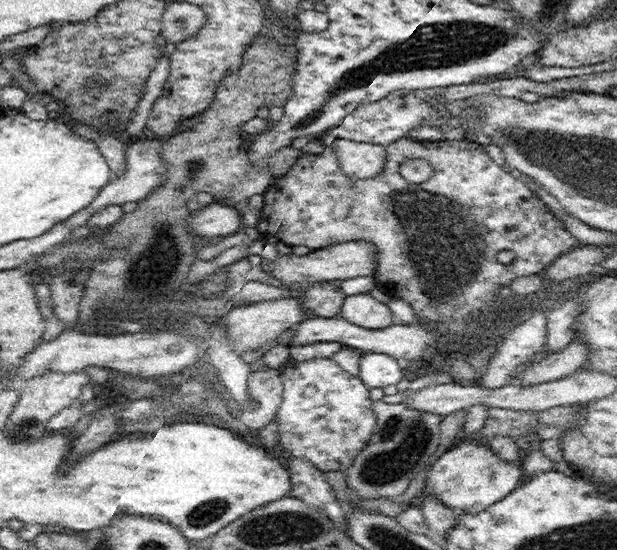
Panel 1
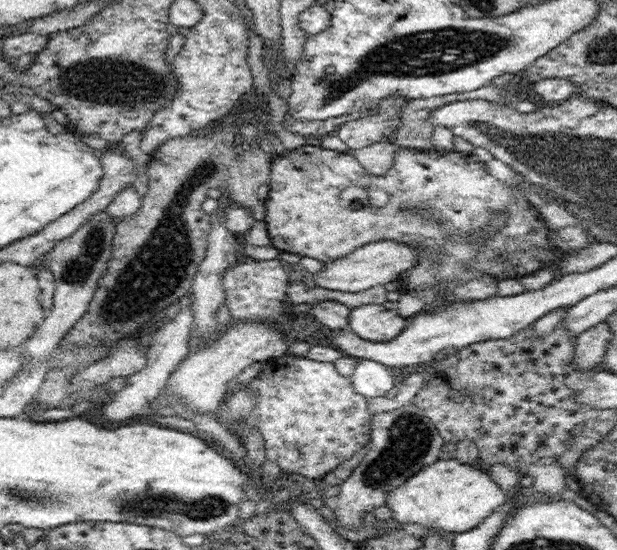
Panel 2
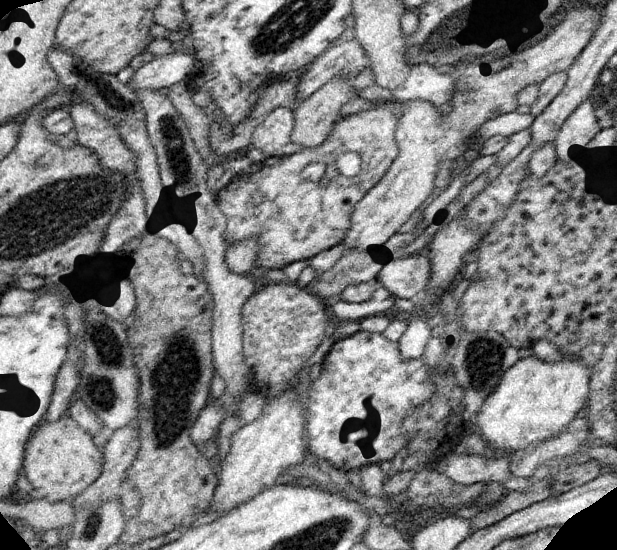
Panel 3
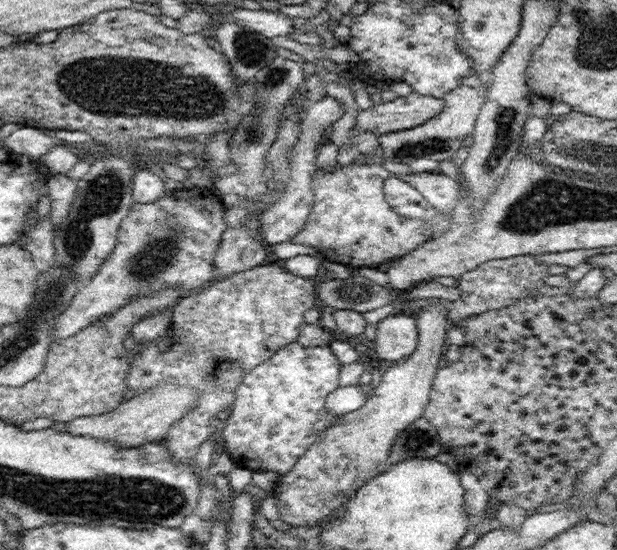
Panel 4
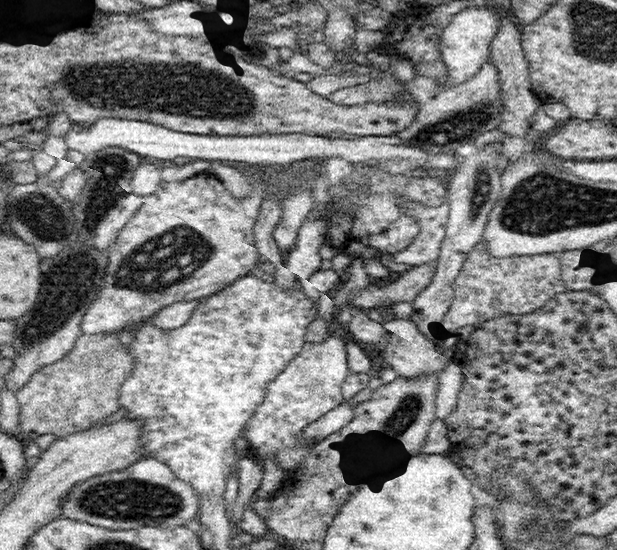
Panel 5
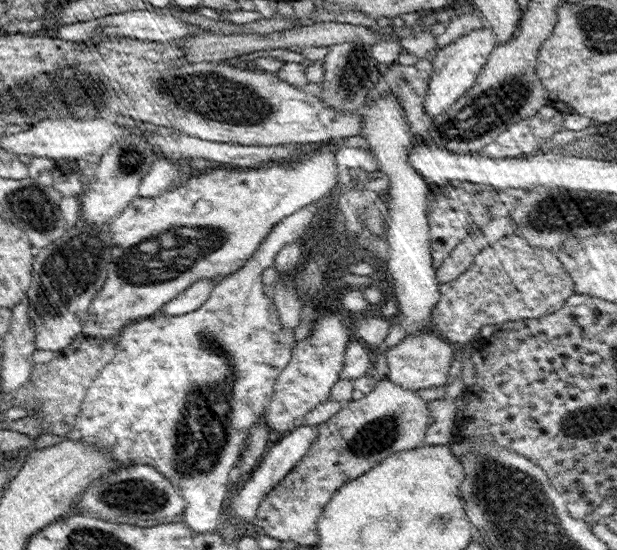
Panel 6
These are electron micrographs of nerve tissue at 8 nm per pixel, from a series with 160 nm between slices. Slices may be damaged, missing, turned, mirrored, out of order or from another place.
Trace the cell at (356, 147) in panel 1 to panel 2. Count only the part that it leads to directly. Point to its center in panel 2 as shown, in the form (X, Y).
(377, 159)

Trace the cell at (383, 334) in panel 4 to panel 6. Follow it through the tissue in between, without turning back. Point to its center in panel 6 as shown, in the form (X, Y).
(423, 360)

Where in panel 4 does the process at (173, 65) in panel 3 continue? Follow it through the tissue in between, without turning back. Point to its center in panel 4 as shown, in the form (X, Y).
(272, 24)

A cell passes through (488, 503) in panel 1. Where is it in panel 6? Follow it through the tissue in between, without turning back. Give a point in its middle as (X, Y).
(388, 537)

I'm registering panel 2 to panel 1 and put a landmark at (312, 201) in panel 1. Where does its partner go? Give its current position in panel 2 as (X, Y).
(308, 207)

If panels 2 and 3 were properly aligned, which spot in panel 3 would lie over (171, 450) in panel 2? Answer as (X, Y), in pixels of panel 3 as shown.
(288, 497)

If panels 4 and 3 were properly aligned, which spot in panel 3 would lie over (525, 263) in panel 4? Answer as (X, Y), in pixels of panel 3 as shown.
(484, 147)

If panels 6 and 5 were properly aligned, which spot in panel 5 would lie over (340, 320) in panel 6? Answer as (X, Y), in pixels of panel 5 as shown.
(347, 324)

